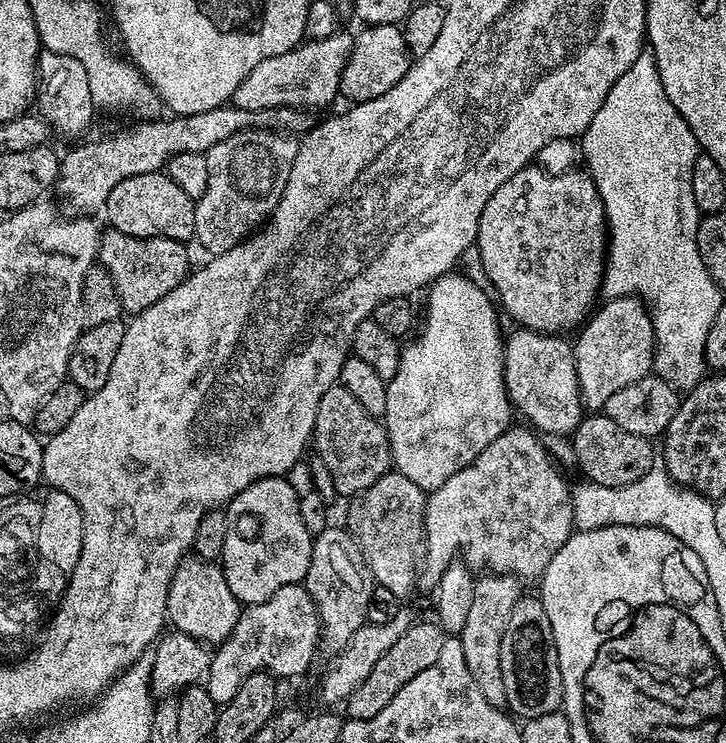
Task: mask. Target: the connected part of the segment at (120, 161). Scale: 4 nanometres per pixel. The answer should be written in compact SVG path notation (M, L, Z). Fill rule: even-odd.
M221 106L214 110L202 110L198 114L189 116L173 115L172 120L163 118L148 118L145 124L136 124L125 132L116 132L113 136L104 136L101 140L92 140L89 144L80 144L72 148L68 153L63 153L60 162L60 178L58 181L58 192L60 196L73 208L76 214L96 214L100 212L105 202L110 198L110 190L118 186L126 178L134 178L138 174L161 171L167 165L168 159L174 154L183 152L202 152L207 154L218 142L230 138L230 134L244 132L247 128L267 128L273 132L285 134L307 134L316 127L317 117L312 117L311 111L302 108L287 108L286 106L269 106L258 110L246 110L235 106Z

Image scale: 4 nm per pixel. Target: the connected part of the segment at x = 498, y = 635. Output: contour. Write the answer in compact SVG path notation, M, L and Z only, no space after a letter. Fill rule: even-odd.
M481 575L474 586L474 599L466 617L466 626L462 626L458 633L458 638L462 642L462 654L466 654L466 666L470 666L474 682L478 682L478 688L495 708L504 708L508 703L506 685L502 682L502 638L506 634L510 610L514 610L514 602L521 598L520 587L521 581L515 576Z

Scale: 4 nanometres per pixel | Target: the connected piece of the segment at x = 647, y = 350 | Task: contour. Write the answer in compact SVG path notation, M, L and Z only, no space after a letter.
M638 296L605 299L598 310L589 315L578 335L580 337L572 344L572 353L585 409L603 409L606 398L613 397L622 386L630 386L630 382L638 382L653 371L656 330L649 305Z

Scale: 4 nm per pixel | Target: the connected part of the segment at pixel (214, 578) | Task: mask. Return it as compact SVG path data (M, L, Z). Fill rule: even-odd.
M185 558L174 570L166 598L167 623L175 631L190 634L190 638L209 646L219 646L234 630L242 605L230 592L219 563L199 558Z

